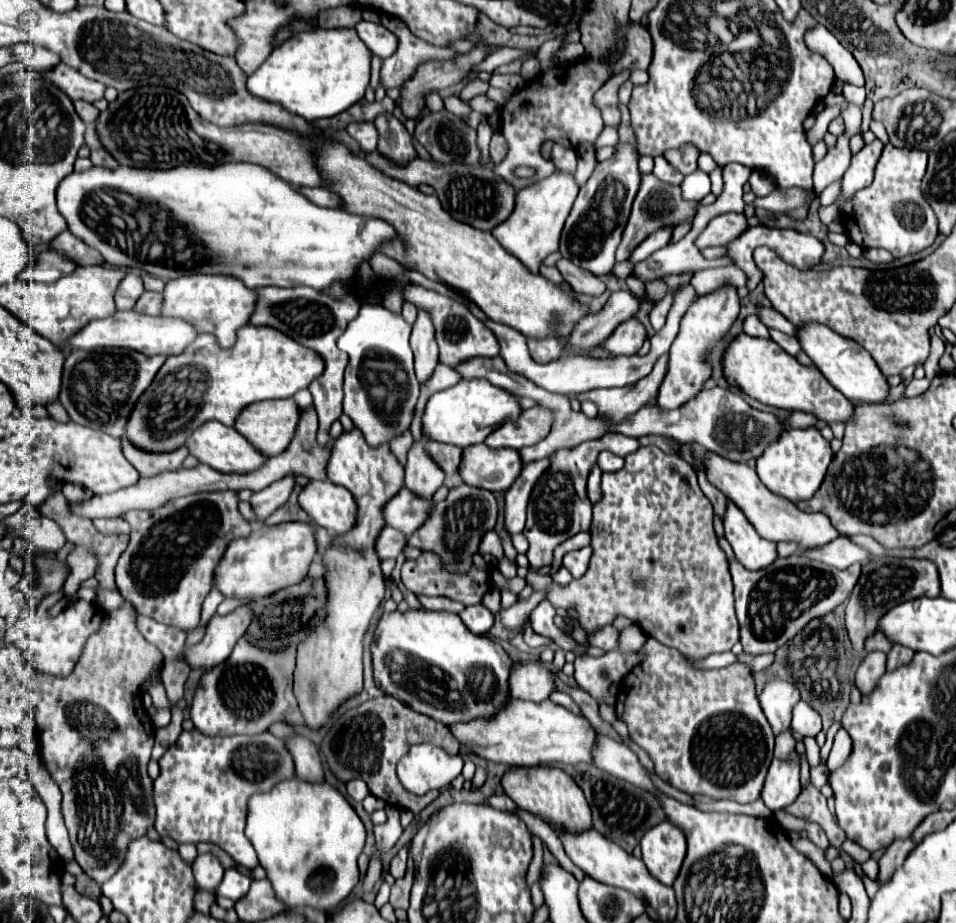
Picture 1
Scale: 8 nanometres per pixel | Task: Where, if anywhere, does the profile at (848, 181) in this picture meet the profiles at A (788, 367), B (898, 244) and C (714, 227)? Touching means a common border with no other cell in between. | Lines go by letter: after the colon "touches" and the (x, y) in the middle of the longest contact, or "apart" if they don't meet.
A: apart
B: touches (873, 175)
C: apart

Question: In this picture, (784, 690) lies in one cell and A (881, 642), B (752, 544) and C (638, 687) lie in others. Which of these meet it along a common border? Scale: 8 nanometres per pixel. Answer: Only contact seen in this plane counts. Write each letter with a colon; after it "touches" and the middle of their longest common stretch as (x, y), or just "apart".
A: apart
B: apart
C: touches (765, 716)

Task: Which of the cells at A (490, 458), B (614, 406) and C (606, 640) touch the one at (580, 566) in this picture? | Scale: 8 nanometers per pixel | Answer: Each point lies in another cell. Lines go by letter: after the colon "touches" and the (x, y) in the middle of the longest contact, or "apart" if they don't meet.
A: apart
B: apart
C: apart

